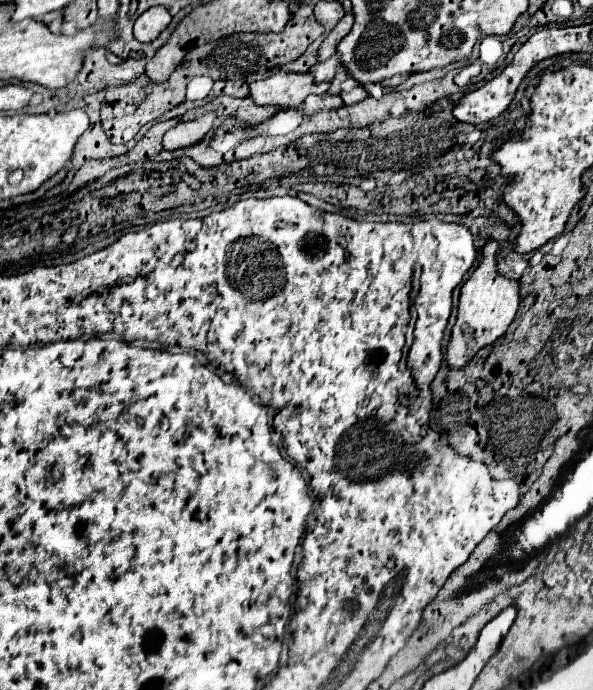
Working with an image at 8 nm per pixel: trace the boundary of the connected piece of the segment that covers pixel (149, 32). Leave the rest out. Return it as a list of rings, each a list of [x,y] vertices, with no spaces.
[[[153,6],[137,18],[133,34],[139,42],[153,42],[169,26],[171,20],[173,16],[165,6]]]

